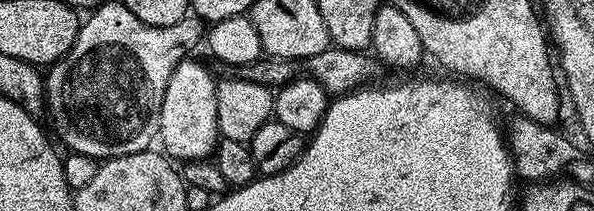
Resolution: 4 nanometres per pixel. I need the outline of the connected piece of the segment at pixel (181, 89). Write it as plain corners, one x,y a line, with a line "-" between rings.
186,58
179,62
174,69
169,83
166,84
165,96
162,97
161,104
161,124
159,125
158,139
162,149
167,156
174,161
204,161
208,159
216,148
219,141
217,129
217,96
218,86
216,77
212,77
210,72
194,58

